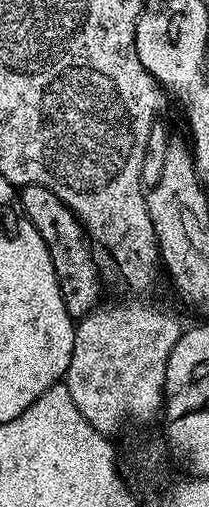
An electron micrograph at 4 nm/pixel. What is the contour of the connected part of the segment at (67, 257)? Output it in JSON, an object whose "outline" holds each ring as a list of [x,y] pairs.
{"outline":[[[27,185],[20,188],[19,202],[31,225],[35,225],[39,237],[43,237],[47,245],[47,253],[51,253],[51,265],[55,265],[55,277],[59,281],[59,289],[63,297],[63,305],[67,305],[67,313],[75,321],[81,319],[103,299],[101,279],[97,276],[97,263],[93,260],[94,248],[85,233],[85,228],[77,220],[71,208],[59,197],[55,197],[51,189],[43,189],[43,185]]]}

